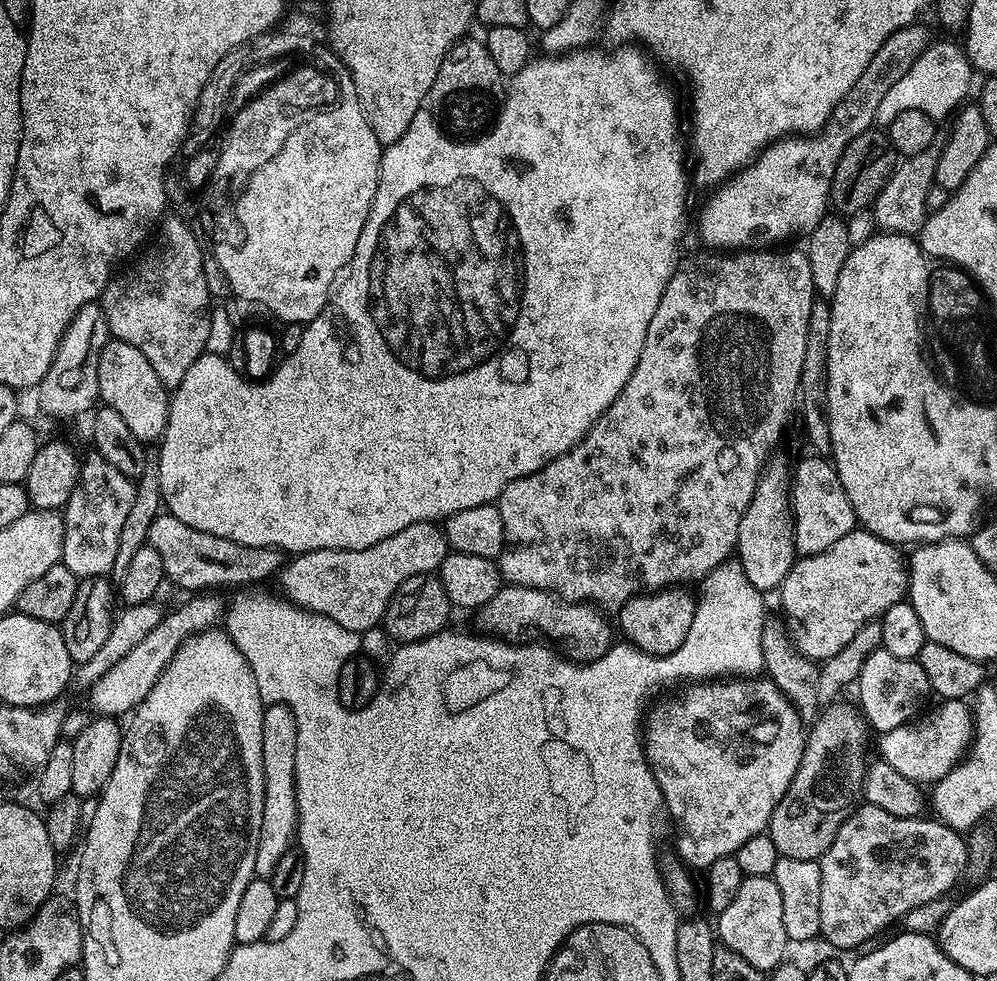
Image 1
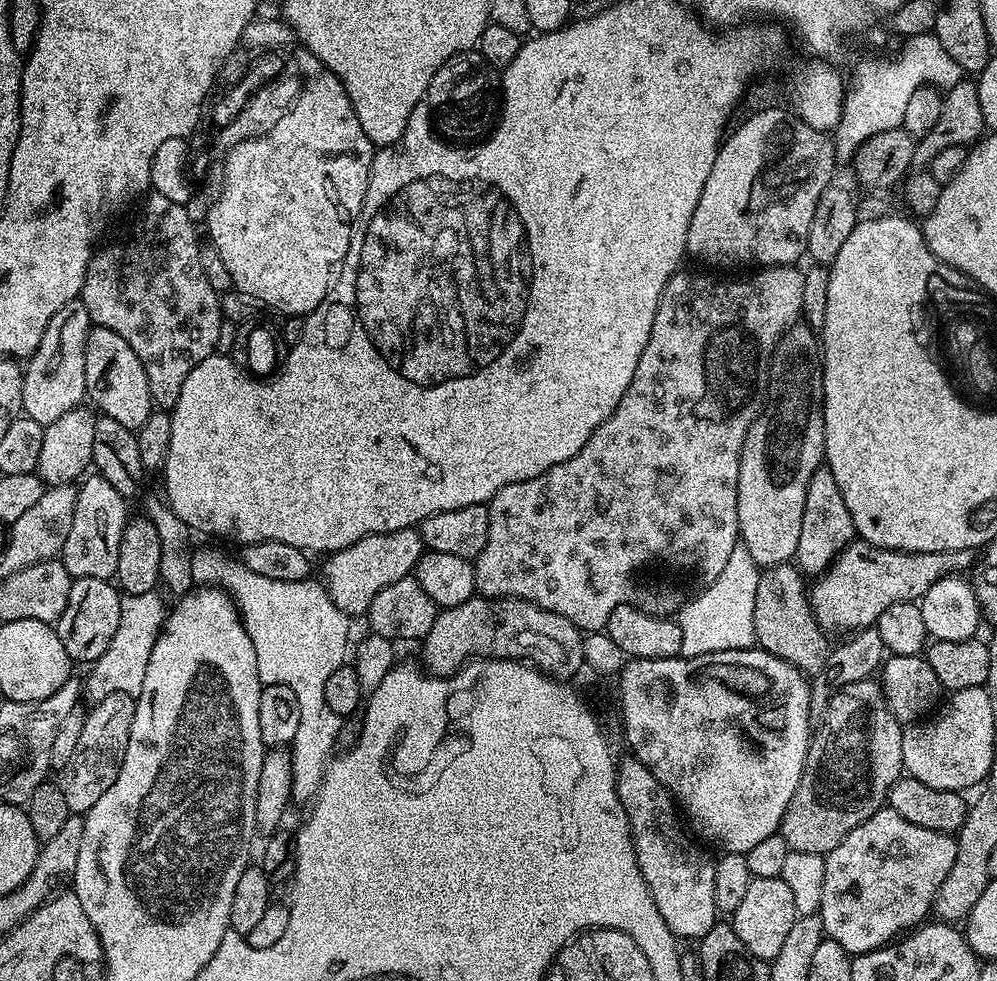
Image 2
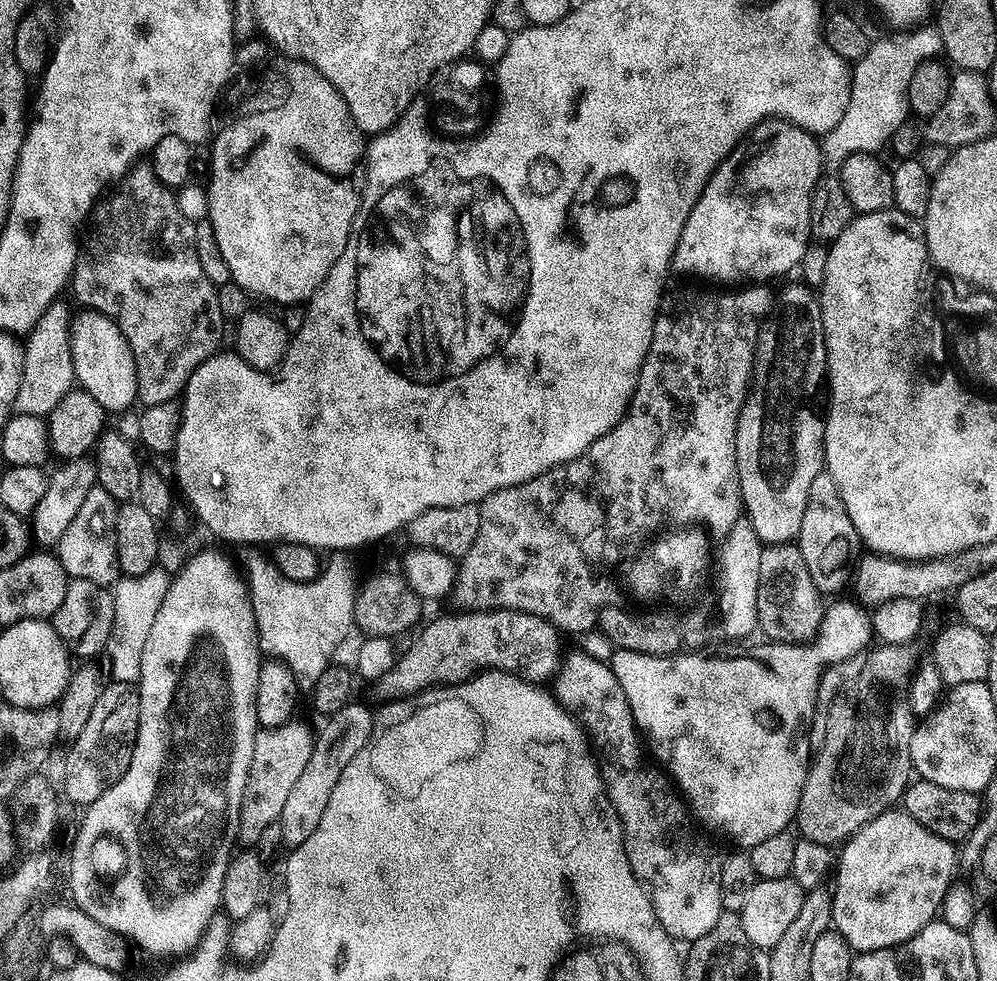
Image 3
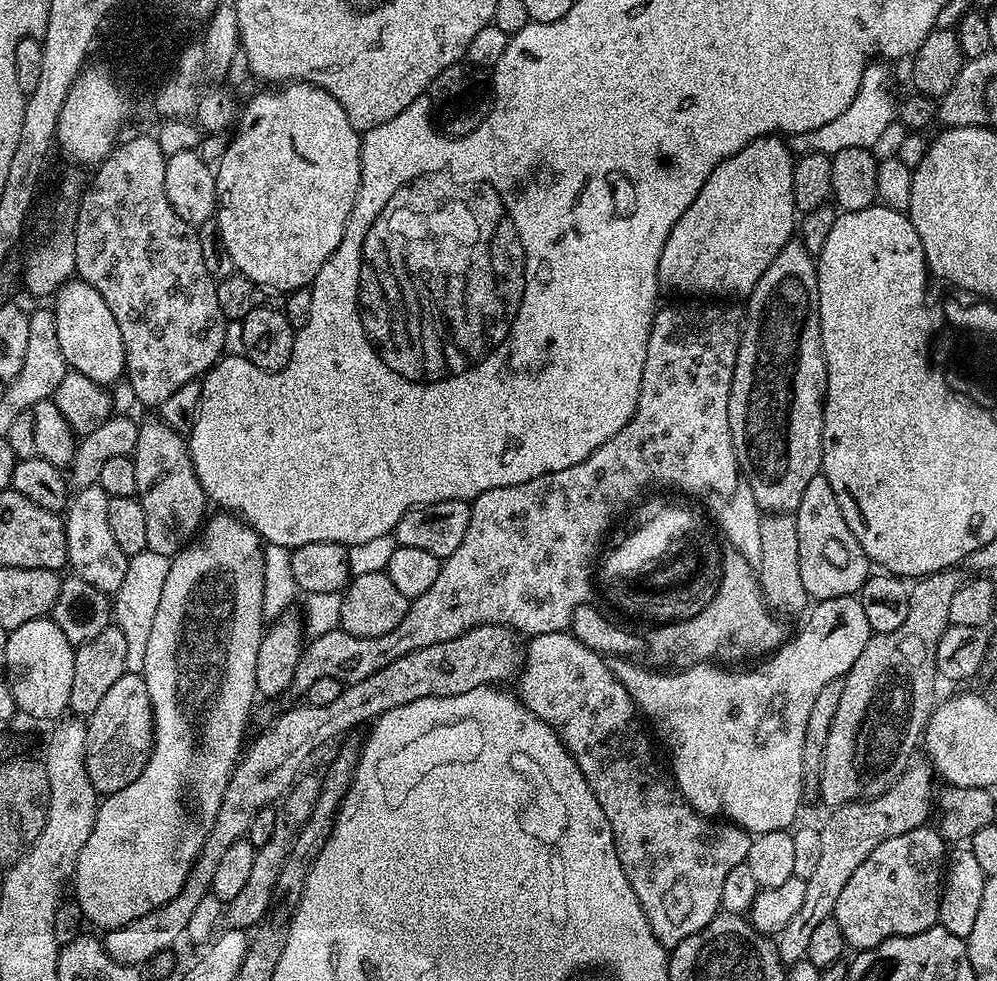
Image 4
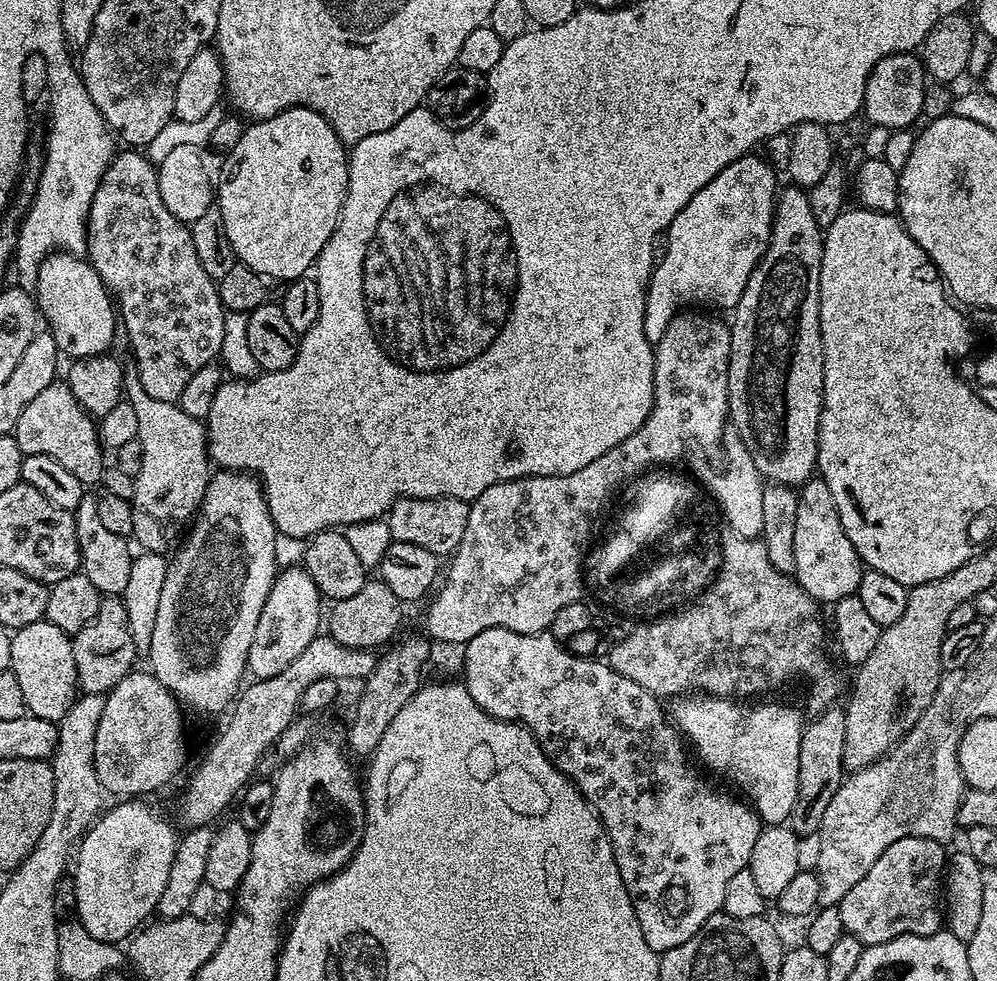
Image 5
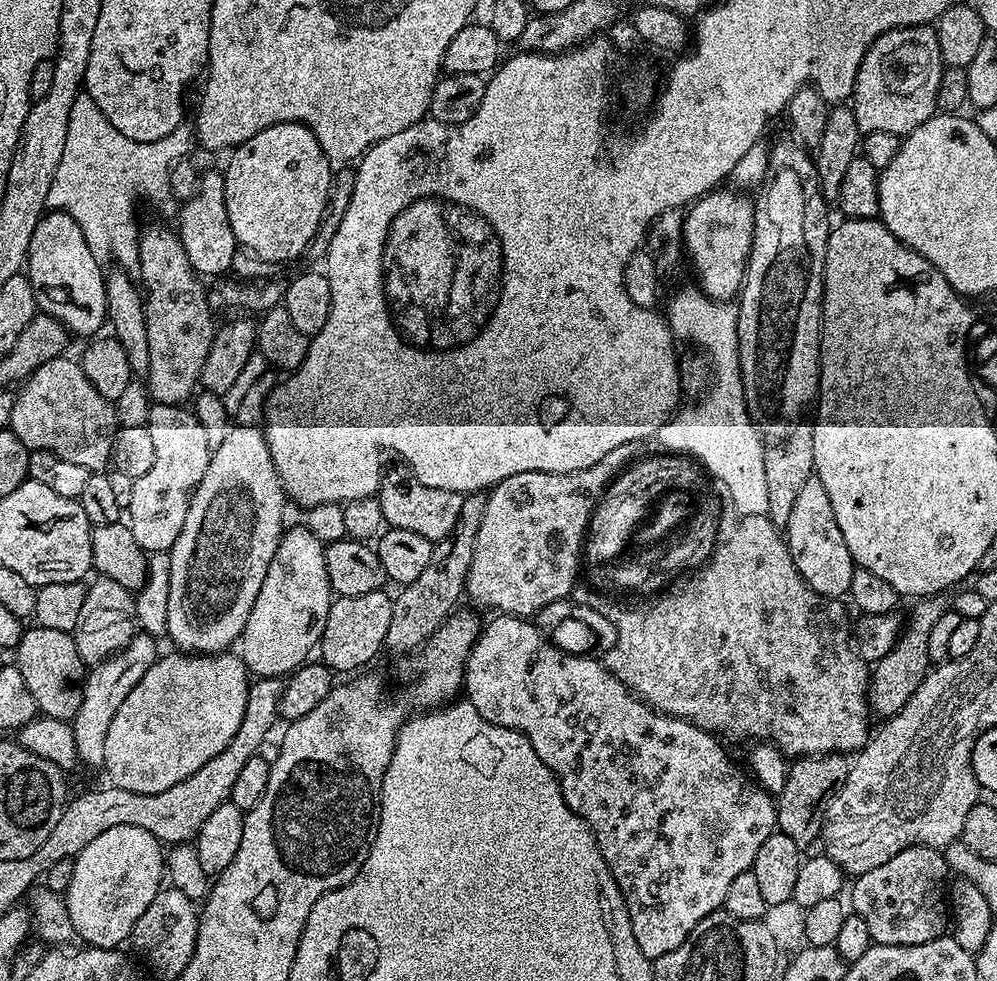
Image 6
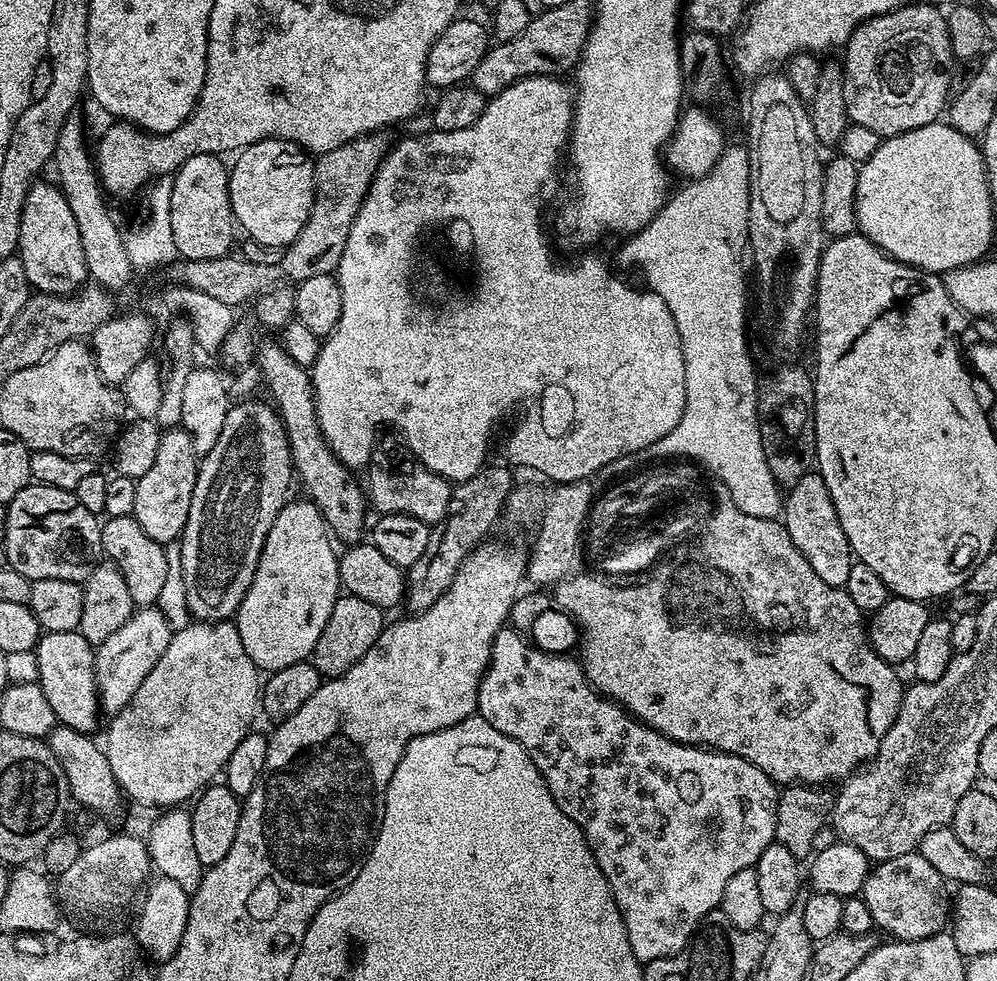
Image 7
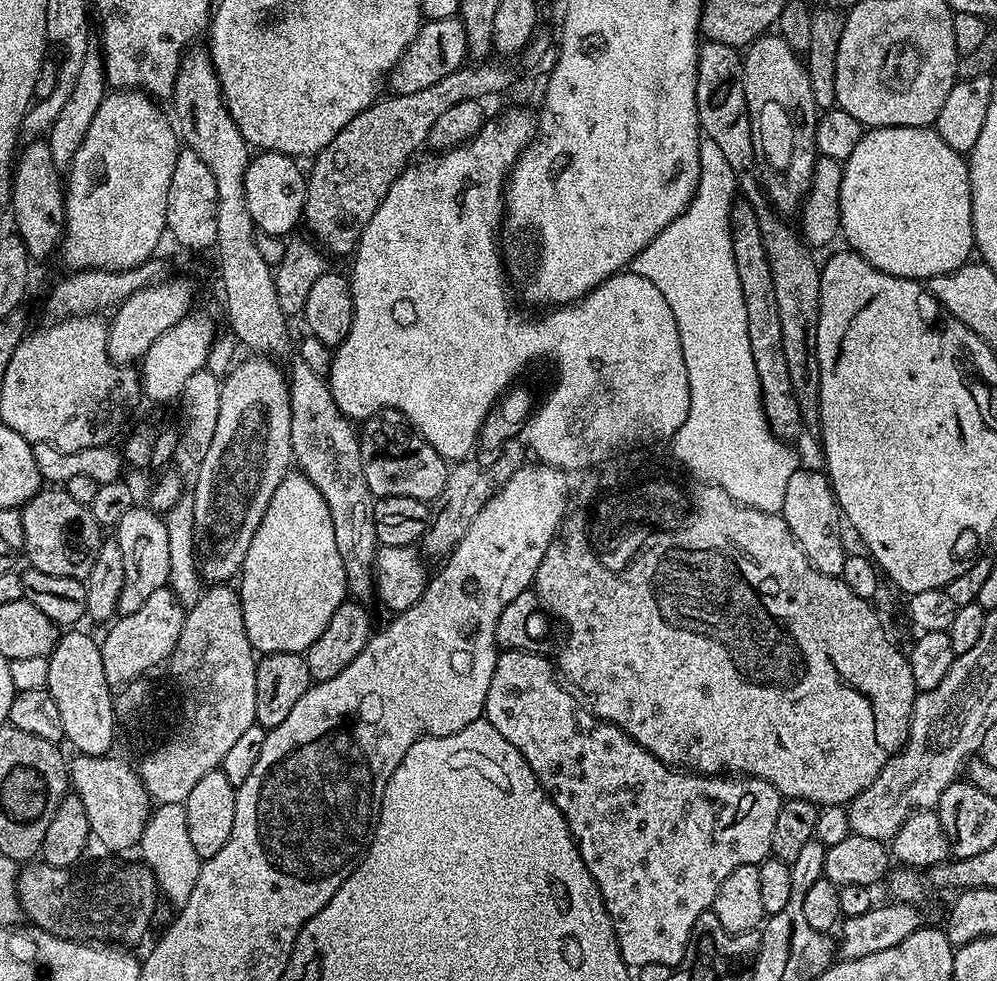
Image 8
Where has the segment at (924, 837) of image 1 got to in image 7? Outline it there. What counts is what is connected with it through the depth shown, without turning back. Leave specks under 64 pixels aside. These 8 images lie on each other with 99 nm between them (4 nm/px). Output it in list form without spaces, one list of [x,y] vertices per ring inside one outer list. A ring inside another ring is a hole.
[[[920,851],[879,861],[869,871],[863,897],[879,931],[889,932],[892,940],[921,940],[945,931],[950,920],[950,888],[944,876],[922,858]]]

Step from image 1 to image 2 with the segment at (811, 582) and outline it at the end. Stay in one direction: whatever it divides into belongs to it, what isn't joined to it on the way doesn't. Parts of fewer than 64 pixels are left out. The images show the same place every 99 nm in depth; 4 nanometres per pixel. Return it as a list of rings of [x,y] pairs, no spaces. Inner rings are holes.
[[[857,538],[840,551],[840,555],[823,574],[815,577],[810,588],[812,612],[816,615],[816,620],[825,633],[844,632],[840,634],[848,634],[853,630],[875,625],[882,610],[886,610],[886,606],[894,606],[894,602],[919,601],[920,597],[926,594],[926,590],[930,590],[934,582],[938,582],[944,576],[967,573],[973,564],[974,552],[971,548],[949,552],[899,552],[893,548],[879,548]]]

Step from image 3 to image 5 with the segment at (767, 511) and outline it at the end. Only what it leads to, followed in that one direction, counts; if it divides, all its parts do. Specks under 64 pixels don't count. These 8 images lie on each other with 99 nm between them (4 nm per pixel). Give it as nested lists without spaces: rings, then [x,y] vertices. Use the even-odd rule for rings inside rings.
[[[788,186],[776,197],[776,212],[772,215],[772,233],[768,249],[758,262],[754,274],[750,274],[750,282],[746,282],[746,290],[742,290],[742,298],[734,309],[736,317],[730,320],[732,337],[730,338],[730,362],[728,363],[728,418],[731,427],[742,438],[746,450],[750,450],[750,458],[754,458],[754,466],[758,466],[760,475],[765,481],[774,484],[799,486],[813,479],[817,471],[816,455],[818,454],[818,438],[820,437],[820,415],[824,409],[824,343],[820,333],[820,267],[822,266],[822,250],[824,249],[824,232],[814,222],[814,213],[810,211],[810,202],[805,189]]]

